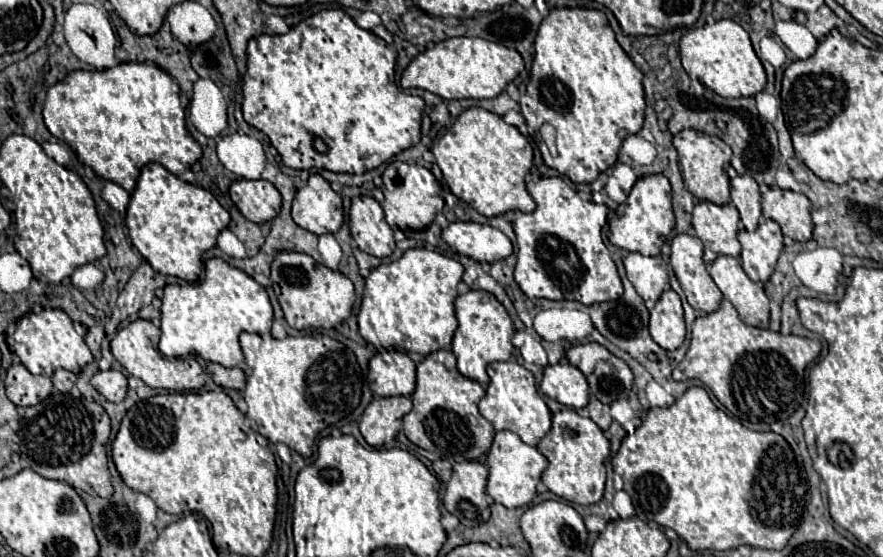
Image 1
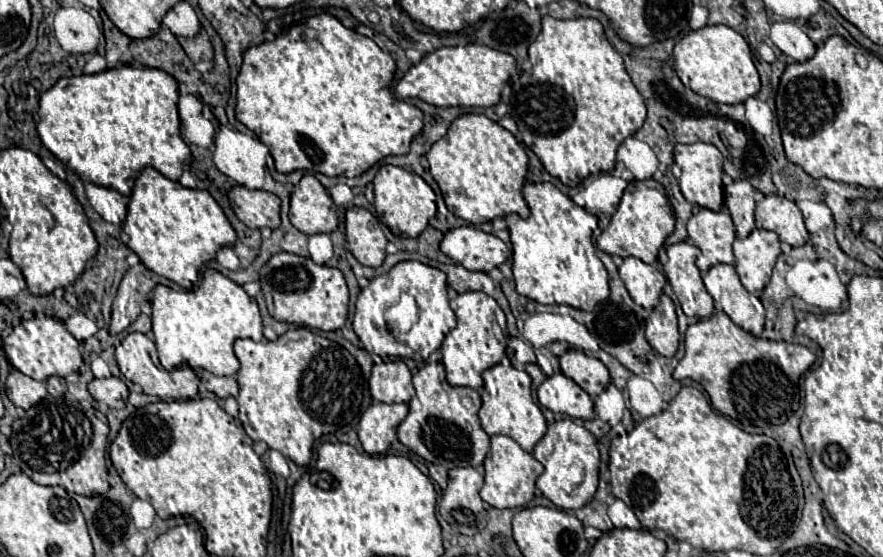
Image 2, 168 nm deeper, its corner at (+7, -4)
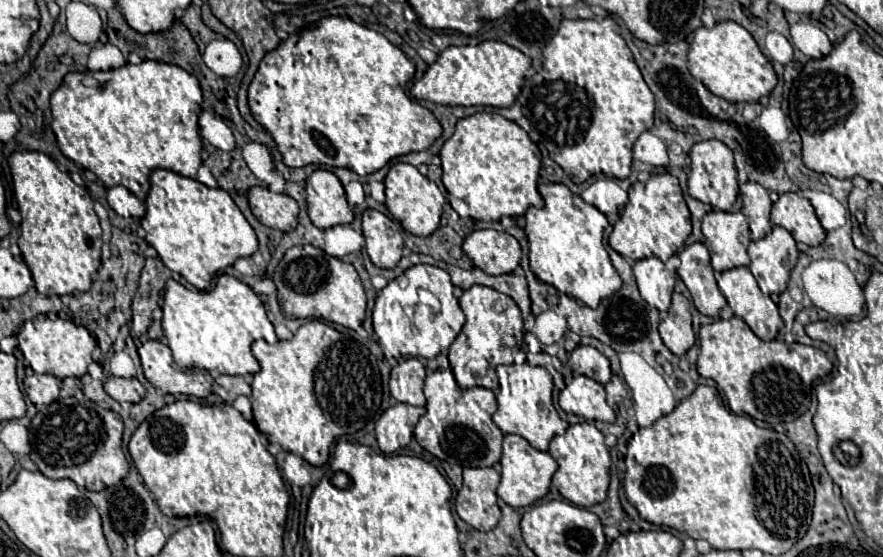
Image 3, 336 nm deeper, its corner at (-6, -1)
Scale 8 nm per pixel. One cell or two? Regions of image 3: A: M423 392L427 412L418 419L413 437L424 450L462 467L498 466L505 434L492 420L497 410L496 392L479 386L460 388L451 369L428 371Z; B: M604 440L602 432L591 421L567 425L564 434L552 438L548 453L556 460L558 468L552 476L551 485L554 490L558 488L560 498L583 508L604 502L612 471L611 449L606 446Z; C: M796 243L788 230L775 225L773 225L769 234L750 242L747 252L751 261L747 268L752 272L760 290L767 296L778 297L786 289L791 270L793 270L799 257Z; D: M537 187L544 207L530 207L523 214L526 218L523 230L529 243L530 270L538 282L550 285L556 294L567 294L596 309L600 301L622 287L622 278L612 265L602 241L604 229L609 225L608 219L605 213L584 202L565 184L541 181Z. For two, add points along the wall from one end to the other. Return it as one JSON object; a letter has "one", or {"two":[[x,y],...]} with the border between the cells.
{"A":"one","B":"one","C":"one","D":"one"}

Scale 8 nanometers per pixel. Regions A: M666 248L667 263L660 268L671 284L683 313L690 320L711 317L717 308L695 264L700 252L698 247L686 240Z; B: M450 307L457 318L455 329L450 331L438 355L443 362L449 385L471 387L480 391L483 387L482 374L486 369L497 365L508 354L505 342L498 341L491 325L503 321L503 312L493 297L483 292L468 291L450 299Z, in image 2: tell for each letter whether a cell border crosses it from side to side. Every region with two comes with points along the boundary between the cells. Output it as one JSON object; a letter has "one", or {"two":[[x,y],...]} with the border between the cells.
{"A":"one","B":"one"}

